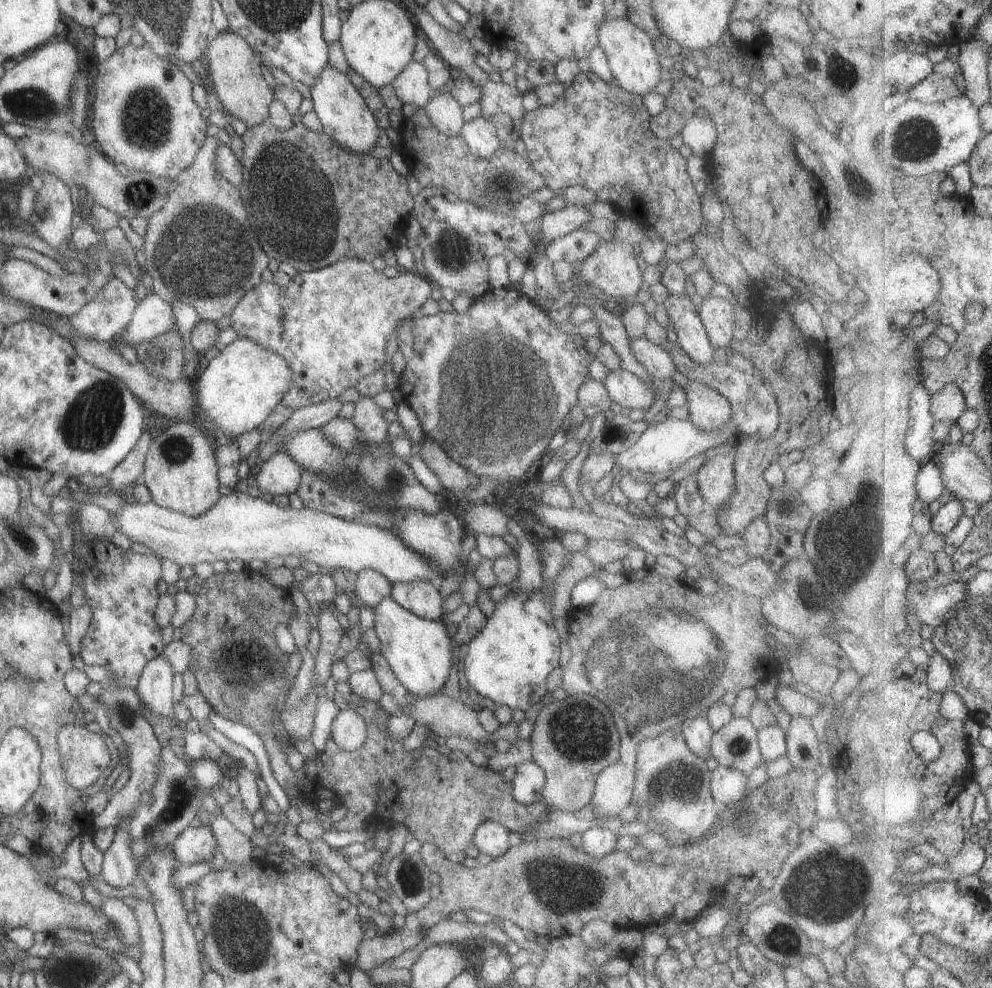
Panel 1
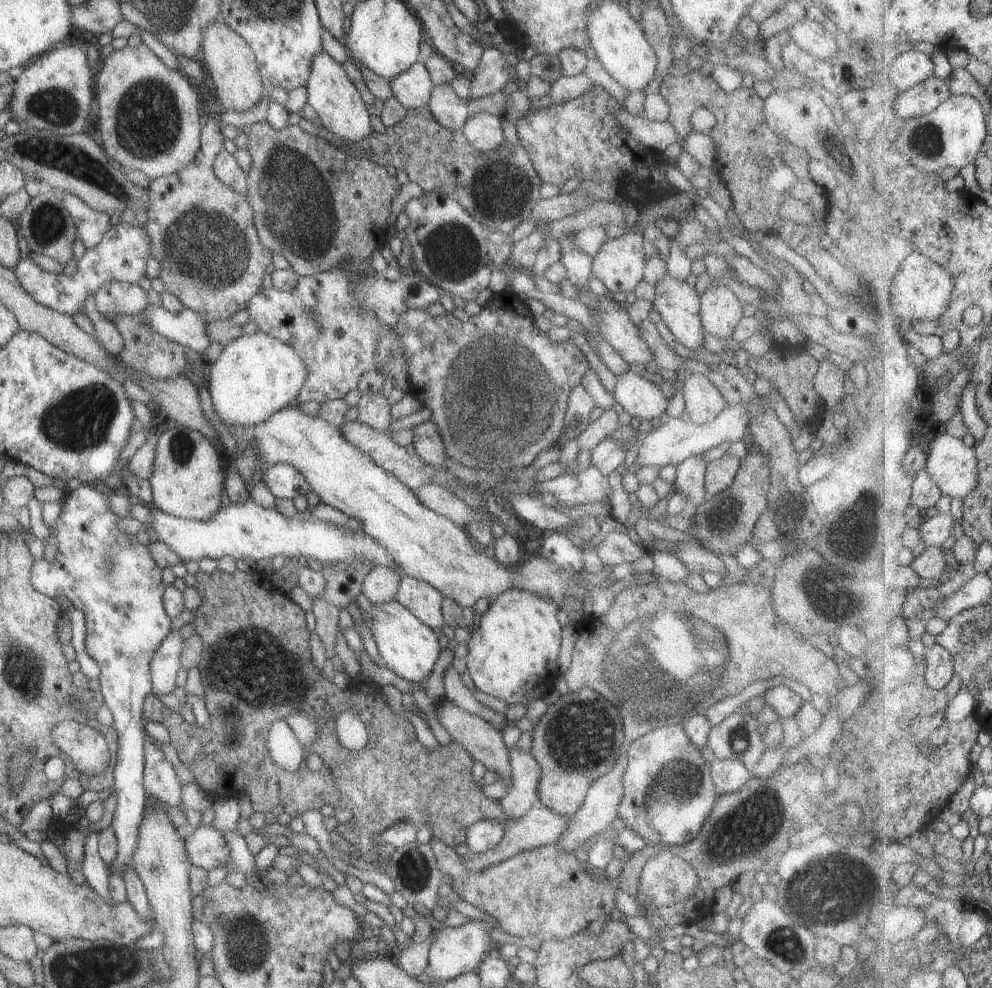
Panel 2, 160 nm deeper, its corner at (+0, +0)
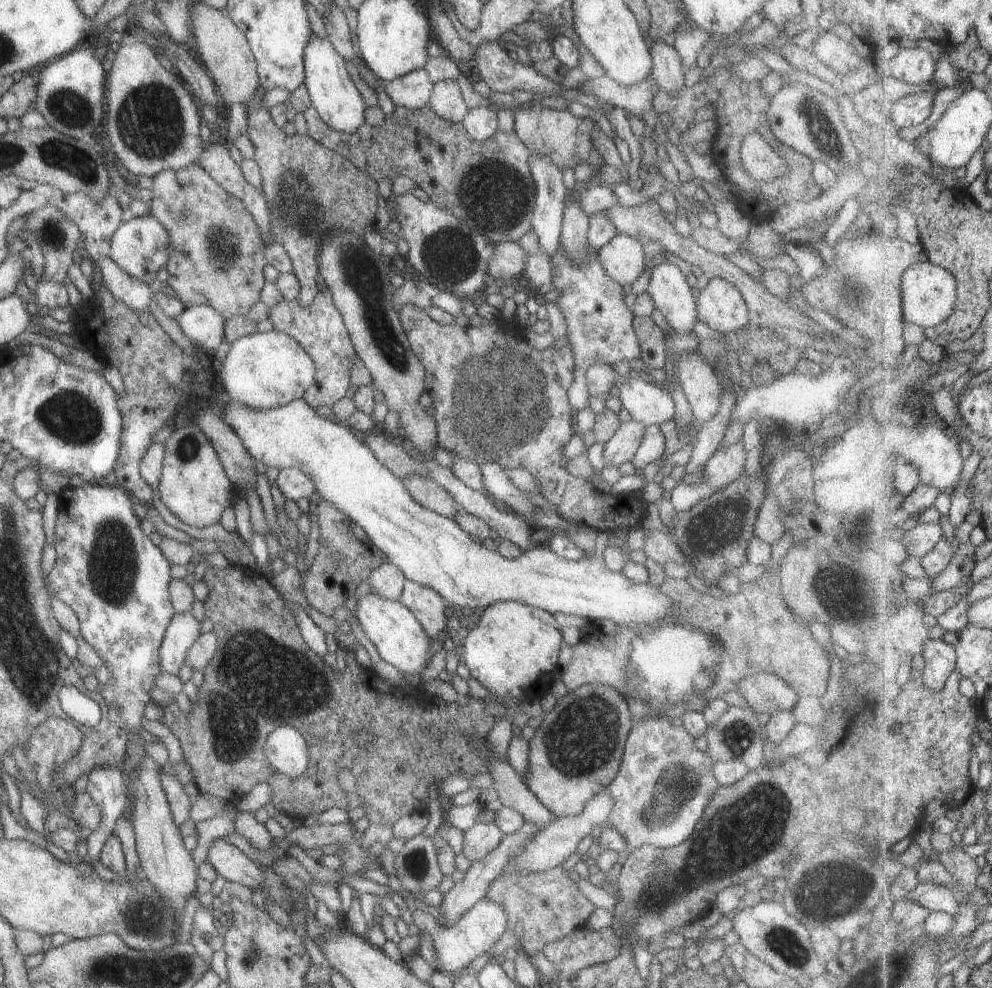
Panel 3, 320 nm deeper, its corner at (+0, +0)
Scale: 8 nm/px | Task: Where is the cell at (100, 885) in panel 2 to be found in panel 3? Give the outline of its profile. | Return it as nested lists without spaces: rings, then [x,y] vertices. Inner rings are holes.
[[[96,766],[86,775],[84,792],[100,810],[99,826],[94,831],[85,833],[87,841],[83,861],[92,866],[98,860],[105,839],[112,834],[114,822],[124,814],[128,806],[128,796],[121,766]]]

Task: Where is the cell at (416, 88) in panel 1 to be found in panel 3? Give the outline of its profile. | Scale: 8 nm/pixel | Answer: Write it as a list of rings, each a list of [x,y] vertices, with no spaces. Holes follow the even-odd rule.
[[[421,68],[387,81],[384,91],[395,107],[420,109],[427,106],[432,86],[427,73]]]

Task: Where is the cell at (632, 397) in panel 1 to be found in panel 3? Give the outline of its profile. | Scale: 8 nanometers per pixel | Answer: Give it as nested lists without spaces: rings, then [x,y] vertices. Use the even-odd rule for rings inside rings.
[[[625,376],[618,388],[620,408],[627,410],[631,420],[640,422],[644,427],[659,425],[673,418],[673,401],[667,390],[655,384]]]

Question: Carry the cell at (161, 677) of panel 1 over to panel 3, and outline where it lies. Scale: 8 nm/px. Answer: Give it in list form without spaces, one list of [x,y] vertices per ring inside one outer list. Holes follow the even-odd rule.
[[[190,611],[174,613],[157,649],[161,673],[177,675],[178,669],[184,664],[187,650],[200,635],[200,626],[200,621]]]

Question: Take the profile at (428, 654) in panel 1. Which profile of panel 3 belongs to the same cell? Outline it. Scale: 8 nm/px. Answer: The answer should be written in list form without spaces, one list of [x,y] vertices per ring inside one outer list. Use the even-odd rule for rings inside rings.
[[[371,591],[362,597],[354,597],[352,605],[354,616],[361,625],[365,638],[376,648],[379,659],[391,664],[401,674],[421,672],[425,668],[430,658],[427,655],[430,638],[409,609],[398,600],[384,599]]]

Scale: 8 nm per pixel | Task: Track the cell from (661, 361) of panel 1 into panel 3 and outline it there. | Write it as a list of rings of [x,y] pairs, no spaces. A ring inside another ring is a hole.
[[[589,249],[584,261],[576,265],[564,252],[557,250],[550,256],[552,268],[551,289],[558,291],[555,304],[565,320],[565,338],[570,346],[574,362],[573,382],[570,382],[566,399],[573,413],[587,406],[587,392],[584,372],[593,363],[612,365],[622,360],[638,358],[639,347],[632,327],[632,310],[623,303],[621,285],[611,280],[602,269],[595,249]]]

